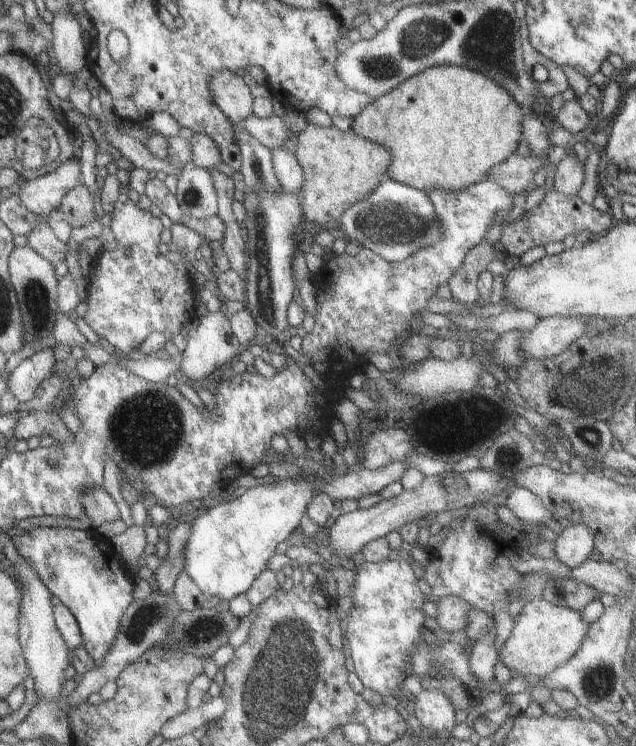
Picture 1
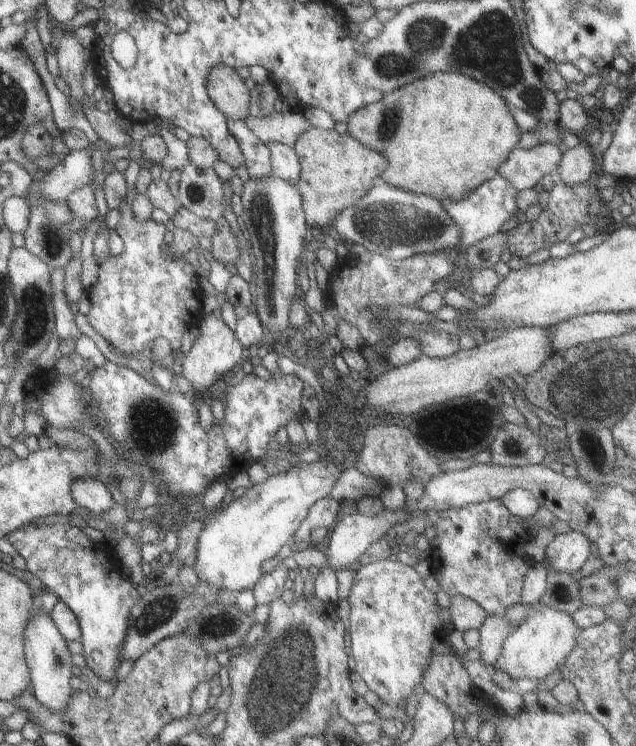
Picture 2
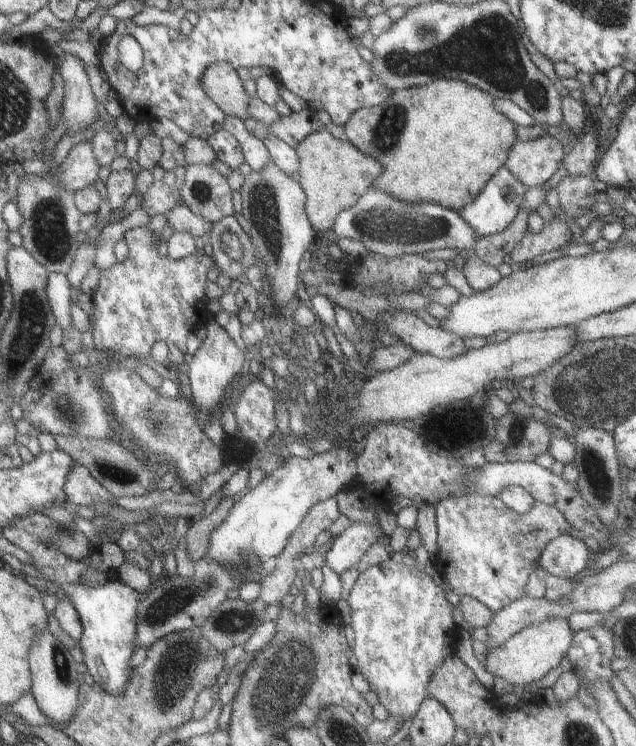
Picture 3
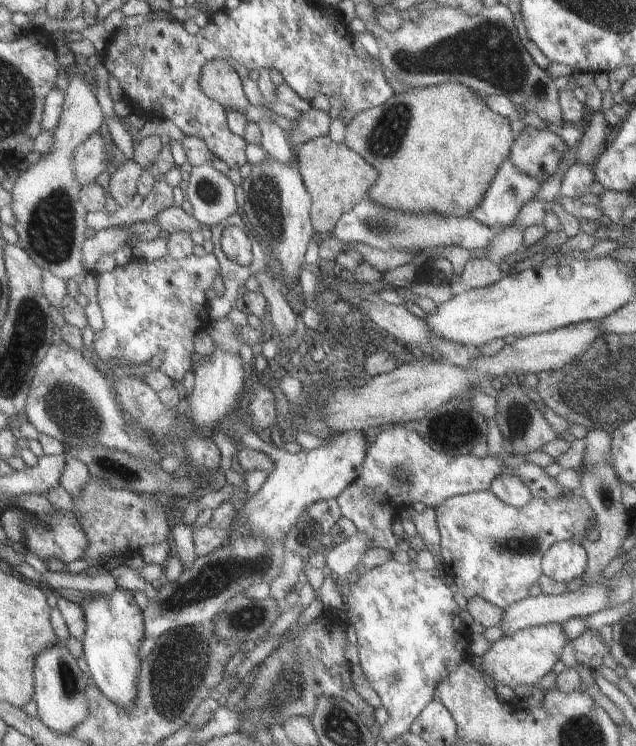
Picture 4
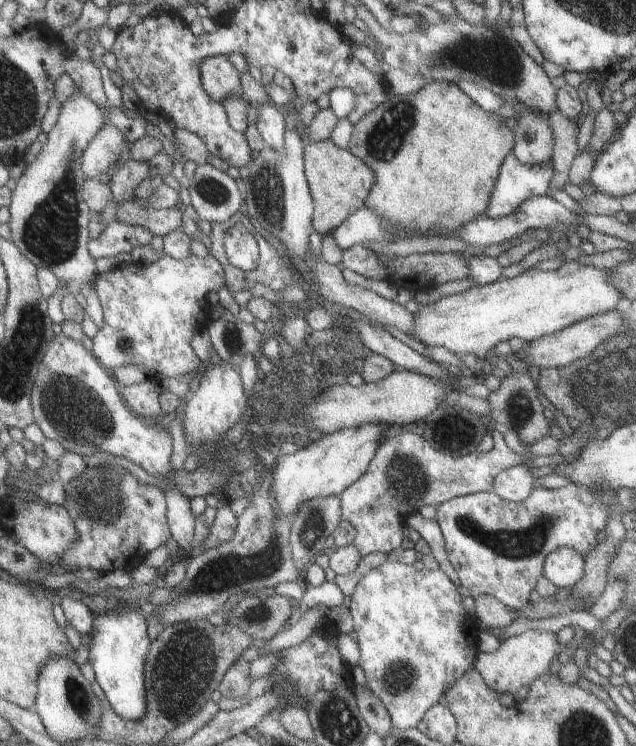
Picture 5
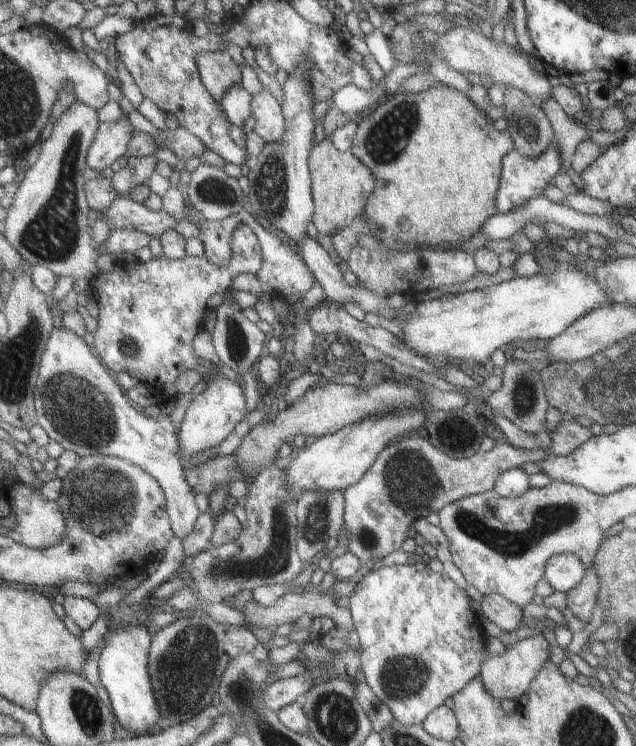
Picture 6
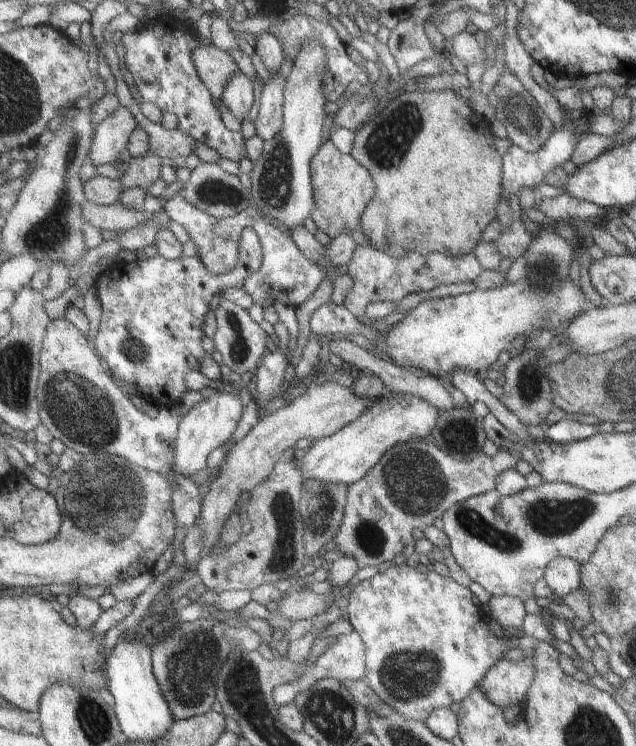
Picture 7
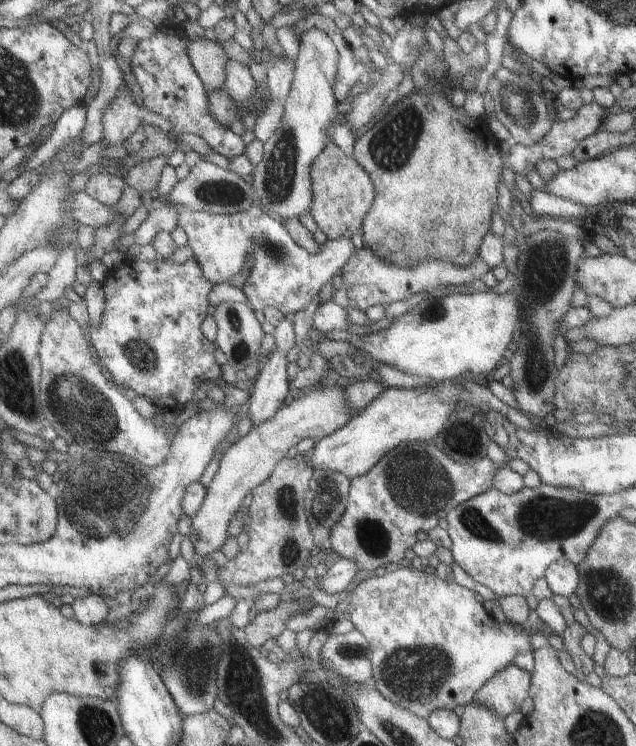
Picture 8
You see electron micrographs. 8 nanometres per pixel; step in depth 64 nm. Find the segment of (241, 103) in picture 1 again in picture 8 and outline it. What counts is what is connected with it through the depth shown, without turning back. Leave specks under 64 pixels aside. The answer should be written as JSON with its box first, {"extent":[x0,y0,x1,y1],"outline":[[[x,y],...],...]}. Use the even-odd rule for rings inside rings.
{"extent":[187,37,229,93],"outline":[[[196,37],[188,43],[187,54],[208,93],[223,88],[229,58],[222,45],[216,41]]]}

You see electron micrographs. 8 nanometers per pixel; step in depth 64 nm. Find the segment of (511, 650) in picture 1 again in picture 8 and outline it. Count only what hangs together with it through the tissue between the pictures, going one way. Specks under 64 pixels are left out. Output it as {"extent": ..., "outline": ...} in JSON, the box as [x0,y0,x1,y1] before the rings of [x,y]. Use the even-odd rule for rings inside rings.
{"extent":[475,663,530,719],"outline":[[[512,663],[476,691],[475,702],[487,706],[495,715],[505,719],[509,714],[519,711],[520,704],[529,696],[530,687],[530,672]]]}

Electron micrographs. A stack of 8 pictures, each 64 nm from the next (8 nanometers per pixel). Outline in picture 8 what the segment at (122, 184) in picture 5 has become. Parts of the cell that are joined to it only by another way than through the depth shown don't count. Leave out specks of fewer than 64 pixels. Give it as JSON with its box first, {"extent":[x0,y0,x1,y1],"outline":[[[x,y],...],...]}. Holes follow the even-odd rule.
{"extent":[123,155,168,193],"outline":[[[158,155],[142,161],[125,172],[123,179],[128,187],[134,187],[140,193],[156,189],[168,159],[168,155]]]}

